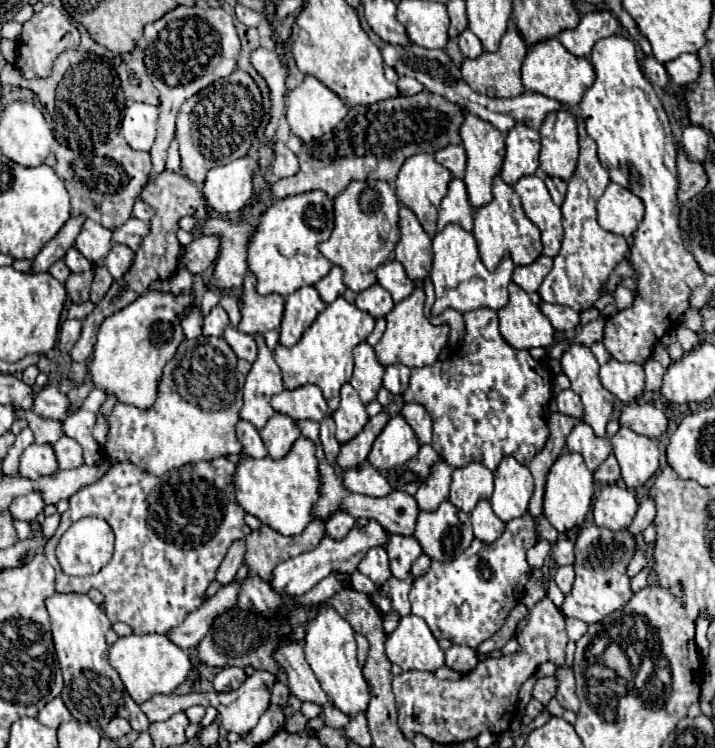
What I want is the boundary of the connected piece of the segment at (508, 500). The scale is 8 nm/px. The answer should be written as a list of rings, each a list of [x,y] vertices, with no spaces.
[[[505,456],[495,470],[495,492],[491,496],[493,512],[509,522],[521,518],[533,494],[533,476],[527,466],[519,464],[513,456]]]

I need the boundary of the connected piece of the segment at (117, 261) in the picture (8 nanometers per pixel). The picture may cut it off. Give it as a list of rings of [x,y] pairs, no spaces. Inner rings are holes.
[[[113,244],[111,252],[103,260],[113,278],[121,278],[129,270],[131,262],[133,262],[133,250],[127,248],[125,244]]]

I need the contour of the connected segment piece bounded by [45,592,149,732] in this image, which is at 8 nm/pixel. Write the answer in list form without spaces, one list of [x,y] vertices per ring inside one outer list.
[[[53,594],[47,598],[47,610],[51,616],[53,642],[65,686],[61,692],[63,702],[71,716],[79,722],[87,722],[97,730],[103,730],[111,718],[125,718],[135,732],[145,732],[149,728],[147,716],[141,712],[139,704],[127,694],[117,670],[109,664],[105,634],[111,628],[111,620],[87,594]]]

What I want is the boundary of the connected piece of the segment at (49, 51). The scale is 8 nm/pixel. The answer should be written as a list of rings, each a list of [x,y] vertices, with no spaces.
[[[43,6],[41,12],[33,14],[33,18],[23,24],[23,32],[17,42],[17,54],[27,58],[27,78],[47,78],[51,74],[55,58],[69,48],[75,50],[77,46],[79,30],[75,28],[75,24],[55,6]]]

